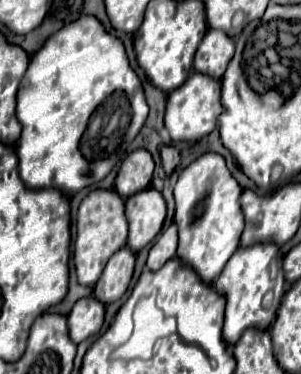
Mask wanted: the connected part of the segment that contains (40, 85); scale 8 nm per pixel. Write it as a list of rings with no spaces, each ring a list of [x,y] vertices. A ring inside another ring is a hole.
[[[83,16],[77,22],[61,28],[43,44],[43,48],[37,54],[31,56],[29,70],[23,76],[19,94],[17,94],[17,106],[19,106],[17,118],[23,126],[23,134],[17,144],[17,156],[19,156],[19,174],[25,186],[31,186],[33,190],[55,188],[55,190],[61,190],[63,194],[75,194],[87,186],[101,182],[109,174],[109,170],[115,166],[115,158],[111,160],[111,166],[103,166],[103,164],[97,166],[97,162],[95,164],[87,162],[79,154],[79,138],[83,136],[89,124],[89,118],[97,110],[97,106],[101,106],[107,100],[107,96],[111,96],[117,90],[125,92],[131,104],[131,124],[129,124],[127,138],[125,138],[125,142],[131,142],[139,134],[147,118],[149,106],[145,102],[145,94],[143,94],[137,74],[129,66],[121,40],[105,32],[105,28],[95,16]]]

